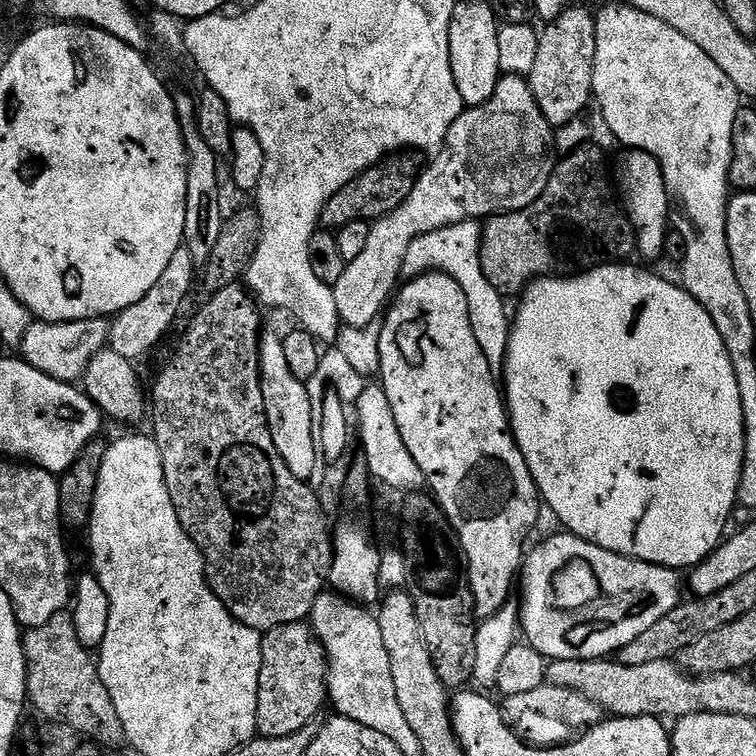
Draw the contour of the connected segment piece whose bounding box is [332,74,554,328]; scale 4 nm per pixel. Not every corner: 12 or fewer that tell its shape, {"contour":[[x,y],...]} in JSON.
{"contour":[[523,76],[465,107],[332,288],[381,319],[414,238],[534,203],[553,125]]}

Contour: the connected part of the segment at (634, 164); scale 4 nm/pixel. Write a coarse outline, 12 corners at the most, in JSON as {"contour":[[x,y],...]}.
{"contour":[[637,148],[614,164],[636,252],[656,260],[670,236],[662,166]]}

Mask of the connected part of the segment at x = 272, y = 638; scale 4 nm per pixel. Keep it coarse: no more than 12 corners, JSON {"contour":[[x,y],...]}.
{"contour":[[307,623],[263,633],[256,731],[294,735],[326,704]]}

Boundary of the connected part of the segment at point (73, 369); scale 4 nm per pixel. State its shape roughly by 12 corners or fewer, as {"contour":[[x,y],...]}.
{"contour":[[107,319],[33,321],[21,357],[76,382],[107,345]]}

